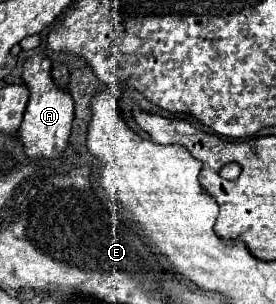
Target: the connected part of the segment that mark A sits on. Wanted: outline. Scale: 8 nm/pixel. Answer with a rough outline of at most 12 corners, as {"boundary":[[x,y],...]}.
{"boundary":[[31,56],[19,136],[29,158],[59,158],[73,98],[51,80],[51,60]]}

